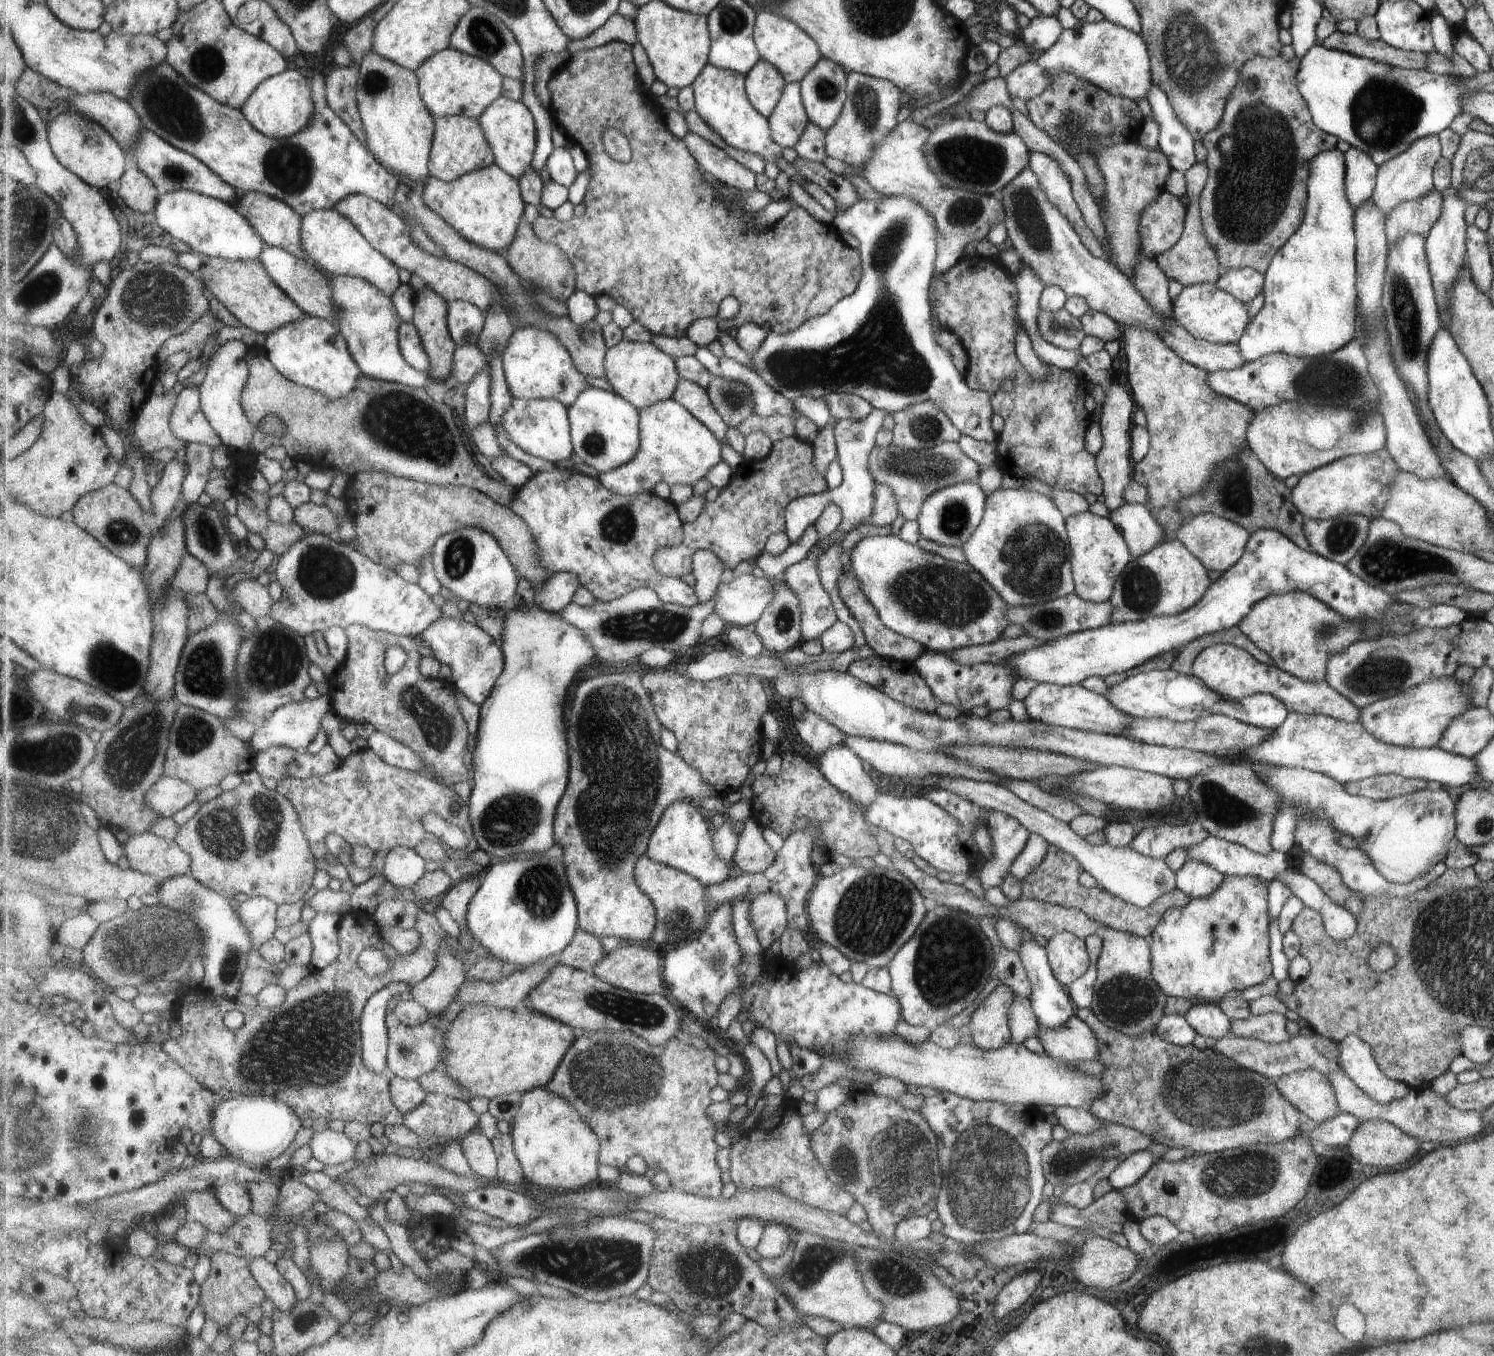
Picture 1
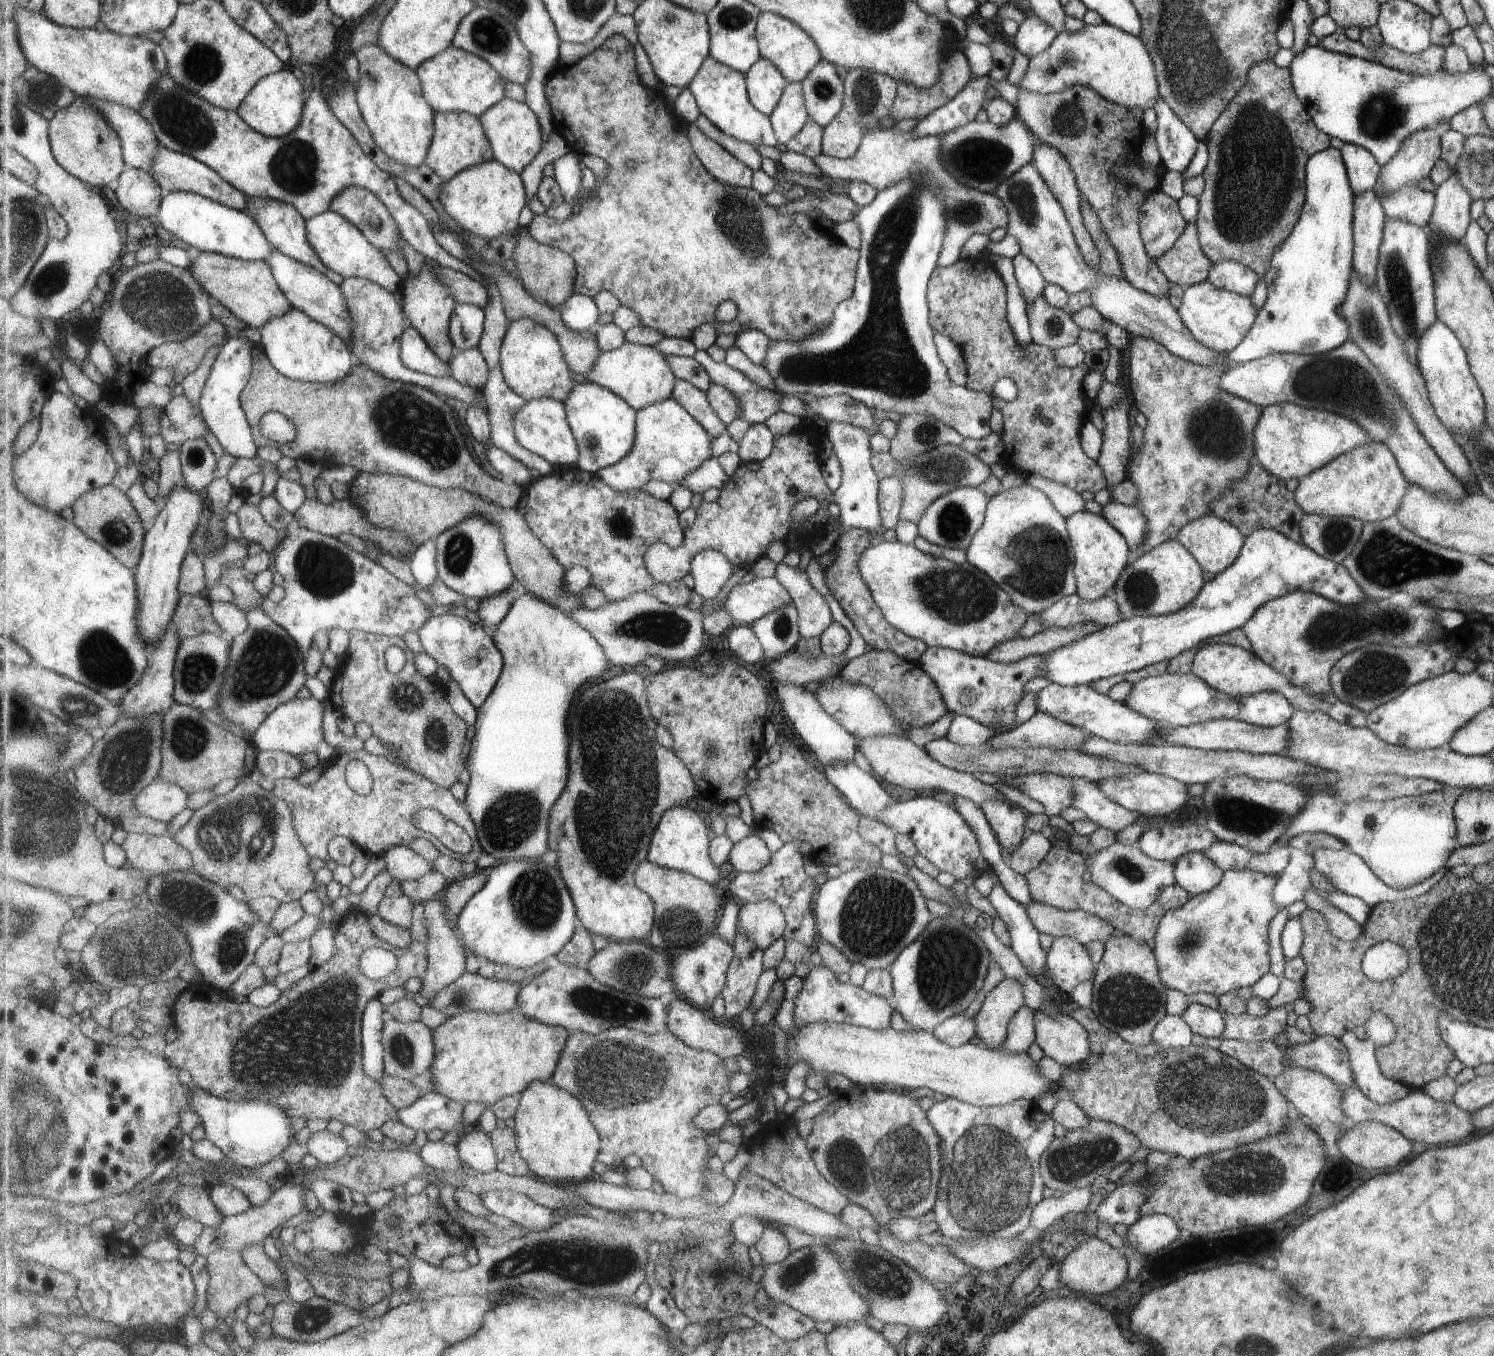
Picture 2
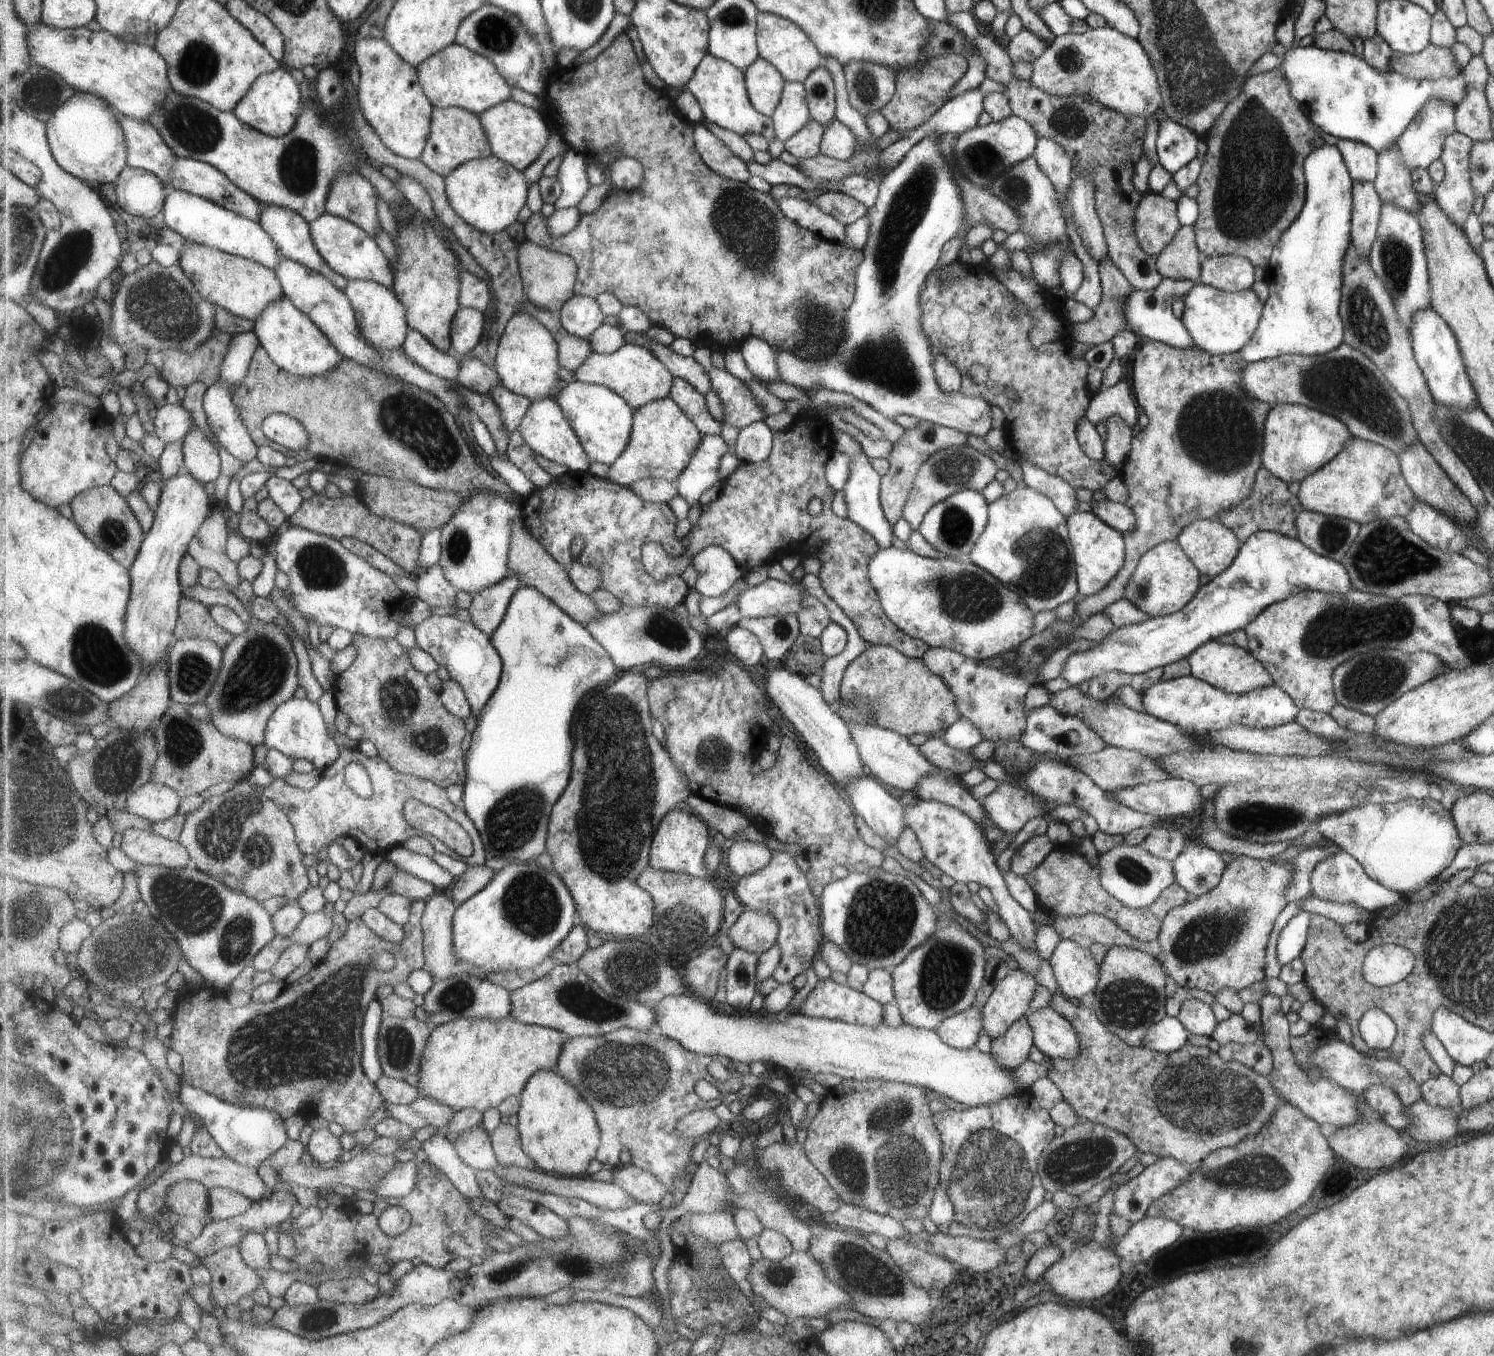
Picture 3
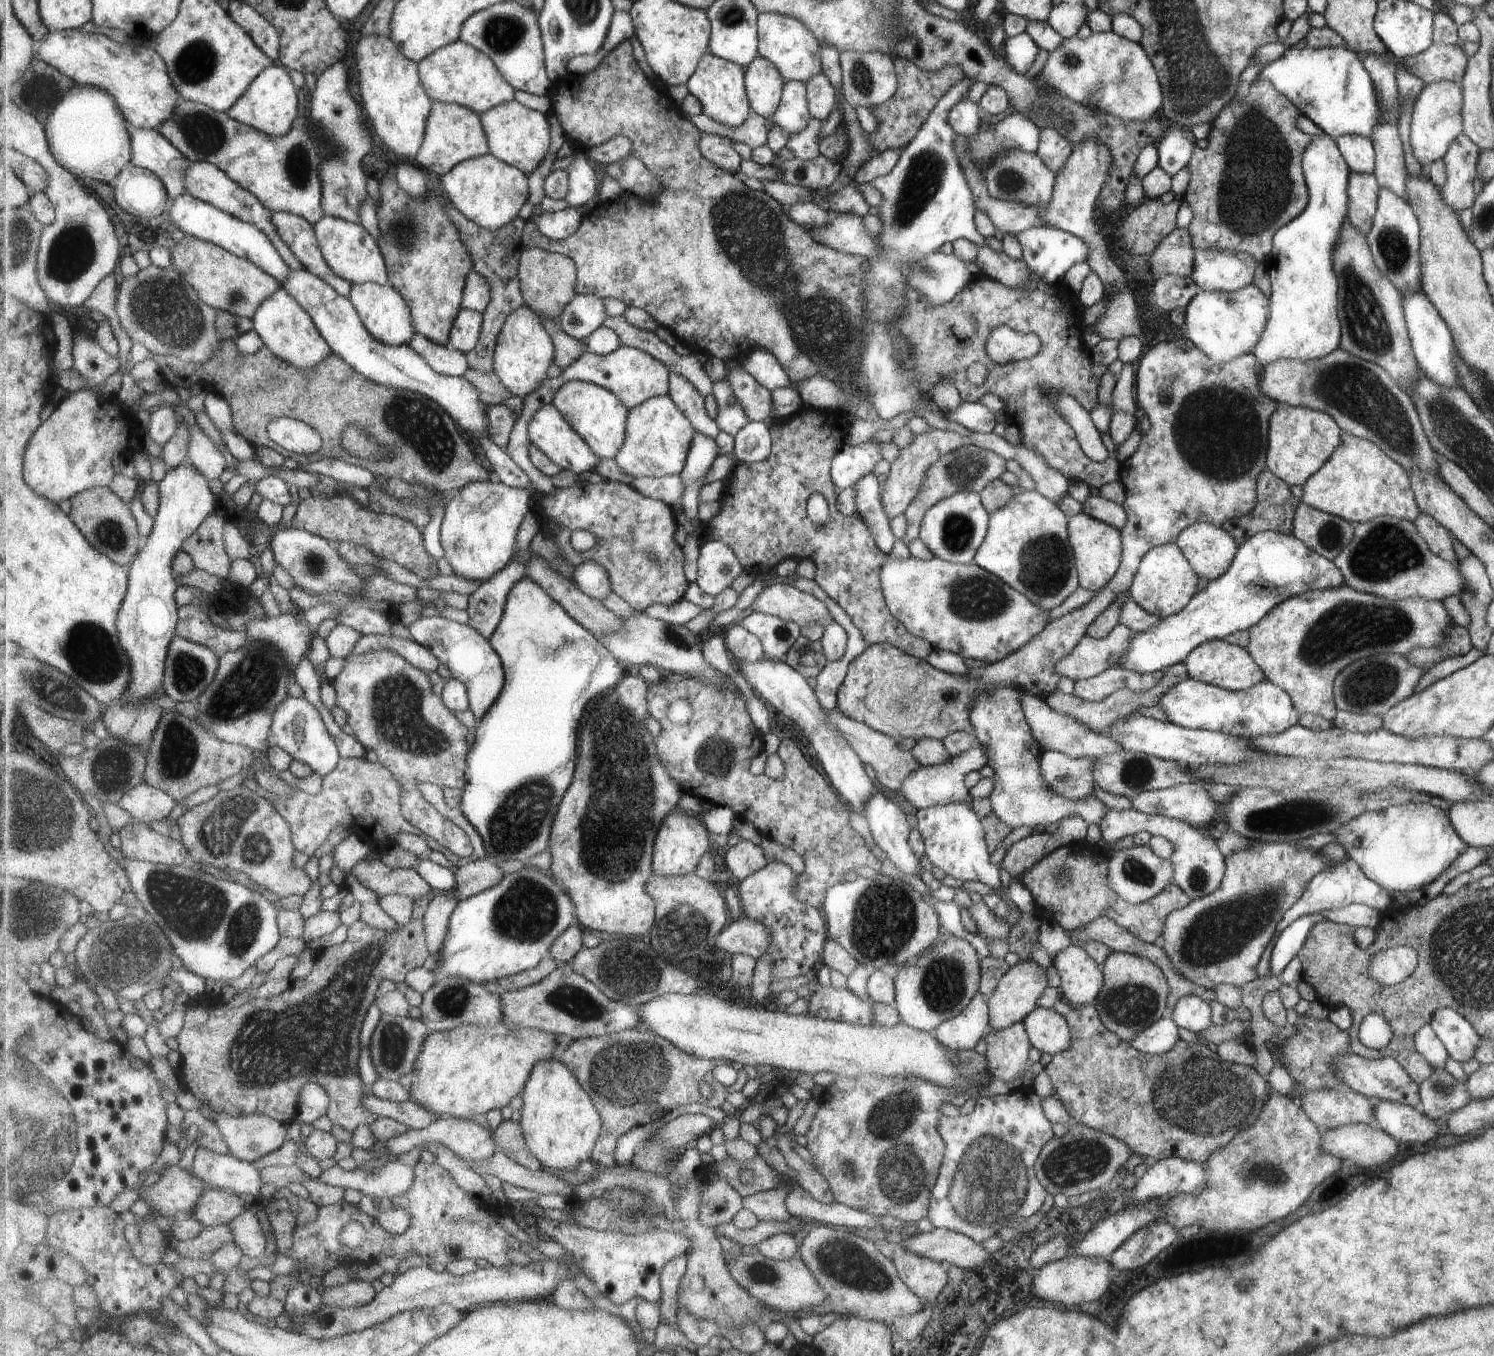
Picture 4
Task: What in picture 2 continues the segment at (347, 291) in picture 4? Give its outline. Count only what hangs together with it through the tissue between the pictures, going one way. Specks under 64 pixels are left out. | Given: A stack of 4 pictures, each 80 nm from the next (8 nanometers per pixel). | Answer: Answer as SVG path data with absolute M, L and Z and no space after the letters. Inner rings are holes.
M249 197L248 205L245 210L257 221L263 229L268 239L273 244L275 250L293 257L299 262L315 267L318 271L324 272L333 282L339 286L346 279L343 275L331 270L324 261L321 260L313 245L309 242L305 217L291 203L284 203L277 199L262 199L261 197Z

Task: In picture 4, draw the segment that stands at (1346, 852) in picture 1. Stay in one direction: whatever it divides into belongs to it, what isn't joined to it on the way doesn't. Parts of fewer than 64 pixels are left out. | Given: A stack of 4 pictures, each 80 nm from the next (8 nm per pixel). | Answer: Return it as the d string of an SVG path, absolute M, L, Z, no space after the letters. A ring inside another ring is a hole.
M1346 857L1345 859L1339 860L1339 862L1335 862L1333 866L1313 876L1300 898L1284 912L1283 918L1276 924L1275 934L1272 936L1271 942L1267 944L1263 954L1260 956L1260 962L1257 963L1256 966L1256 976L1272 976L1269 972L1268 962L1277 934L1300 916L1320 913L1322 910L1330 911L1340 909L1351 903L1359 903L1360 905L1371 907L1372 909L1375 908L1377 912L1381 912L1381 910L1389 907L1391 902L1393 902L1391 894L1378 884L1370 881L1368 877L1361 872L1358 864L1353 859Z

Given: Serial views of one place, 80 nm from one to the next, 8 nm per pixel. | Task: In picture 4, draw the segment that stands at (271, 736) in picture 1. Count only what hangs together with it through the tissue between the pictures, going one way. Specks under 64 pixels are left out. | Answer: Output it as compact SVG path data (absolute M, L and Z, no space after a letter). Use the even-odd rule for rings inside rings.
M287 697L275 710L271 728L272 743L278 744L293 758L310 766L321 777L332 773L342 759L339 747L329 732L321 711L303 697Z

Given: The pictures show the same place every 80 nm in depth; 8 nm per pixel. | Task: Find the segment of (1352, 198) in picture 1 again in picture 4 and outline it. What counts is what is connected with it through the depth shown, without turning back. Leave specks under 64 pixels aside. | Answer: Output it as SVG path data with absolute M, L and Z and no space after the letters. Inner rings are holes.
M1344 134L1339 135L1335 141L1351 174L1372 174L1375 166L1375 152L1371 140L1366 136Z

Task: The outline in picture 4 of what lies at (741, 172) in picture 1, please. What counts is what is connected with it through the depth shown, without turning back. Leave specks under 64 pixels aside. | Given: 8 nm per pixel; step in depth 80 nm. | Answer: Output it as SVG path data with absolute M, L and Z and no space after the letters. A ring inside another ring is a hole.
M702 133L700 149L711 162L739 175L744 158L735 150L734 142L730 138Z

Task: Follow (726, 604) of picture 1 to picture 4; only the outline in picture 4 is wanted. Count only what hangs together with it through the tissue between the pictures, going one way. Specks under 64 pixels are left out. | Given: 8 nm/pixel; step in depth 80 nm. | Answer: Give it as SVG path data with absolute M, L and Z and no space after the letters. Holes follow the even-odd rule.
M788 583L764 588L751 607L753 612L775 615L796 622L802 628L812 624L825 628L833 622L828 608L817 597L795 589Z

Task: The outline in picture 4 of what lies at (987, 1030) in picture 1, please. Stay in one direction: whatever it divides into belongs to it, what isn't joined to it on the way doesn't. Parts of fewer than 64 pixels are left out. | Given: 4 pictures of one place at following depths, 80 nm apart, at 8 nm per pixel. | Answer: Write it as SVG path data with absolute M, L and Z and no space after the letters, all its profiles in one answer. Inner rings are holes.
M1019 959L999 978L993 992L987 998L989 1030L999 1031L1014 1022L1022 1021L1024 1016L1028 1015L1033 1007L1037 1006L1036 1002L1047 986L1047 973L1044 968L1037 965L1033 959Z

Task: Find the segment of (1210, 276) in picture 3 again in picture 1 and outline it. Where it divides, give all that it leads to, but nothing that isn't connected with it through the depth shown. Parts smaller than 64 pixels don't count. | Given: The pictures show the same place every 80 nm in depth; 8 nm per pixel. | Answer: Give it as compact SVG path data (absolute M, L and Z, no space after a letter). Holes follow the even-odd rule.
M1249 267L1232 268L1222 272L1214 284L1218 289L1231 293L1237 300L1247 304L1261 292L1264 276Z

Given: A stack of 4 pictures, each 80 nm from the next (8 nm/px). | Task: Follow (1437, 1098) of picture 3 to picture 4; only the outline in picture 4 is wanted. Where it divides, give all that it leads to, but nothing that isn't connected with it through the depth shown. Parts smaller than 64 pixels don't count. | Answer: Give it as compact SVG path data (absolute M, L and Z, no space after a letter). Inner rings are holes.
M1433 1069L1432 1074L1418 1084L1418 1097L1420 1101L1414 1109L1433 1121L1445 1118L1471 1101L1465 1082L1443 1069Z

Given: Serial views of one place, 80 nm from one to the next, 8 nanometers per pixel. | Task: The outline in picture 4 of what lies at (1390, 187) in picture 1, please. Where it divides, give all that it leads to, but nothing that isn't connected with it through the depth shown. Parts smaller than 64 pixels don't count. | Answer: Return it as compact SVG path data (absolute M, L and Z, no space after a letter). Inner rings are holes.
M1448 80L1426 84L1416 96L1410 118L1408 146L1411 147L1413 158L1423 167L1431 163L1432 160L1441 158L1451 146L1452 140L1461 135L1461 103L1460 83Z

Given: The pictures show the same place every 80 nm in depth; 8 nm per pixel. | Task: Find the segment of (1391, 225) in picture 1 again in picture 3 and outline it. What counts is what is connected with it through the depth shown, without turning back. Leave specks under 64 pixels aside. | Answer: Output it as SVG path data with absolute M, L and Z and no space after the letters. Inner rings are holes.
M1396 140L1389 148L1378 152L1376 163L1376 175L1372 181L1382 204L1391 201L1416 214L1421 204L1416 197L1417 192L1411 187L1409 171L1402 163Z

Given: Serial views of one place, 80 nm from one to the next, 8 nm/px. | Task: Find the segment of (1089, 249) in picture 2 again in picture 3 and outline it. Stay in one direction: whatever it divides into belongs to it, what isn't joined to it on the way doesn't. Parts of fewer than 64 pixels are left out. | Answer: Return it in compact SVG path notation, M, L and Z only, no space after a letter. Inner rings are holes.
M1039 137L1032 154L1040 168L1052 181L1059 201L1064 201L1071 176L1070 156L1051 137ZM1068 219L1069 222L1066 224L1067 232L1066 235L1072 242L1074 255L1084 265L1084 280L1077 288L1073 298L1088 306L1093 310L1100 301L1102 288L1100 285L1100 278L1098 275L1098 264L1092 259L1092 256L1085 250L1083 243L1080 239L1080 233L1076 230L1074 222Z

